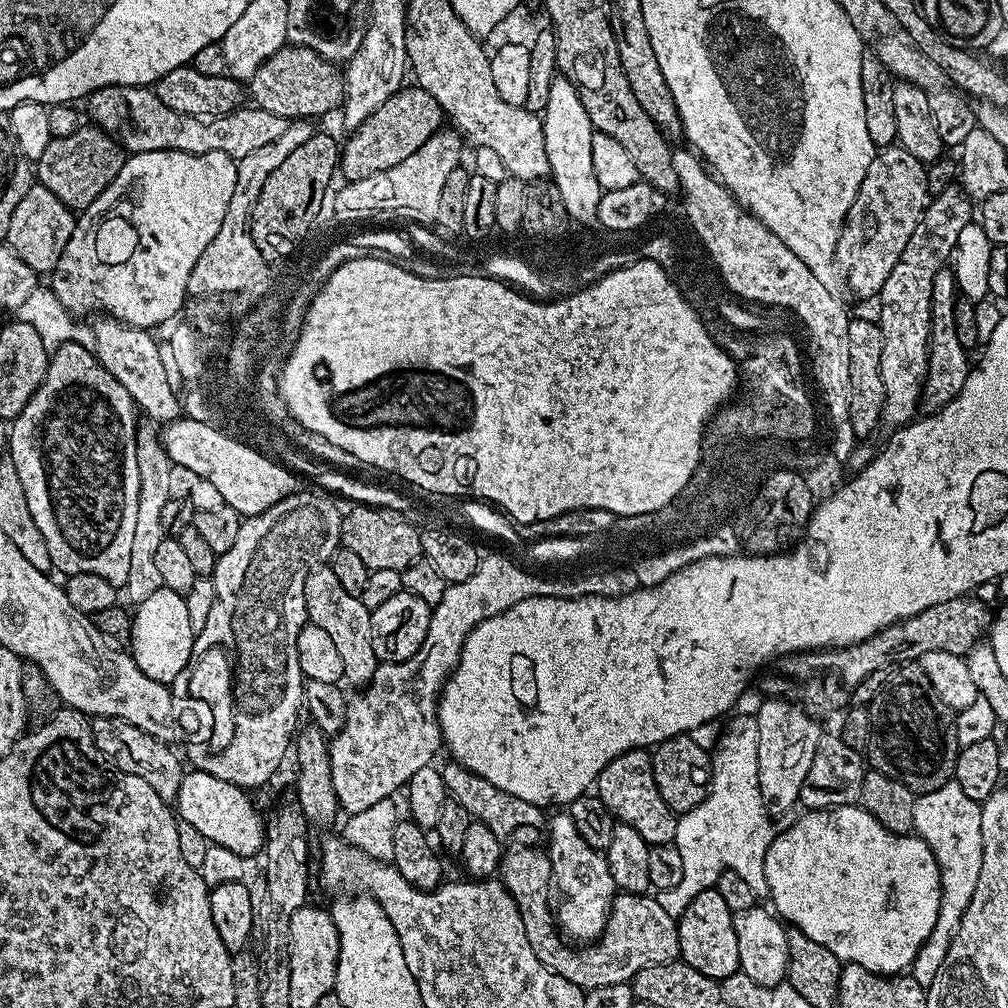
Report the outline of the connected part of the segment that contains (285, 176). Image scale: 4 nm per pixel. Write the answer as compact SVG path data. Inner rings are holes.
M320 130L313 131L312 136L298 146L298 150L266 178L262 194L254 206L251 218L252 241L264 255L265 261L280 260L296 248L296 243L307 234L324 204L324 195L333 187L332 175L337 175L340 166L341 145L336 145L332 136Z

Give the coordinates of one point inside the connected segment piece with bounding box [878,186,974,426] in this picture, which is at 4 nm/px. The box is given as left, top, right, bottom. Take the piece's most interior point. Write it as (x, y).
(904, 320)

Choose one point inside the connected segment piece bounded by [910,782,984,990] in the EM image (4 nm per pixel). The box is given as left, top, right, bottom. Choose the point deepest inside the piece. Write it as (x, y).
(950, 822)

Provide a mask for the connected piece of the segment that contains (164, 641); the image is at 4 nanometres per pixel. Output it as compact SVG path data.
M166 587L159 588L135 607L132 616L132 639L128 644L130 655L148 678L153 678L160 684L171 685L193 652L195 632L184 597L181 592Z

